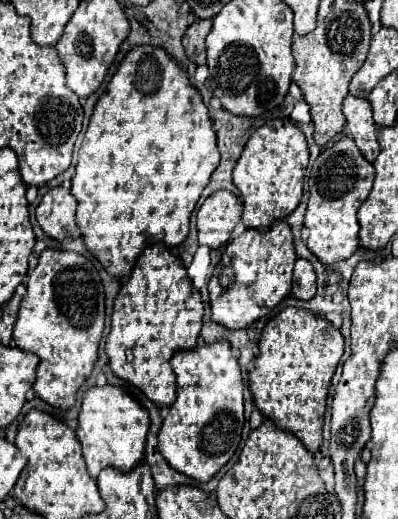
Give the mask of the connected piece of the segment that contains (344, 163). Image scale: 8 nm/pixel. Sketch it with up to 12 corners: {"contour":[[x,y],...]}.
{"contour":[[352,138],[310,170],[306,246],[322,264],[358,250],[374,166]]}

